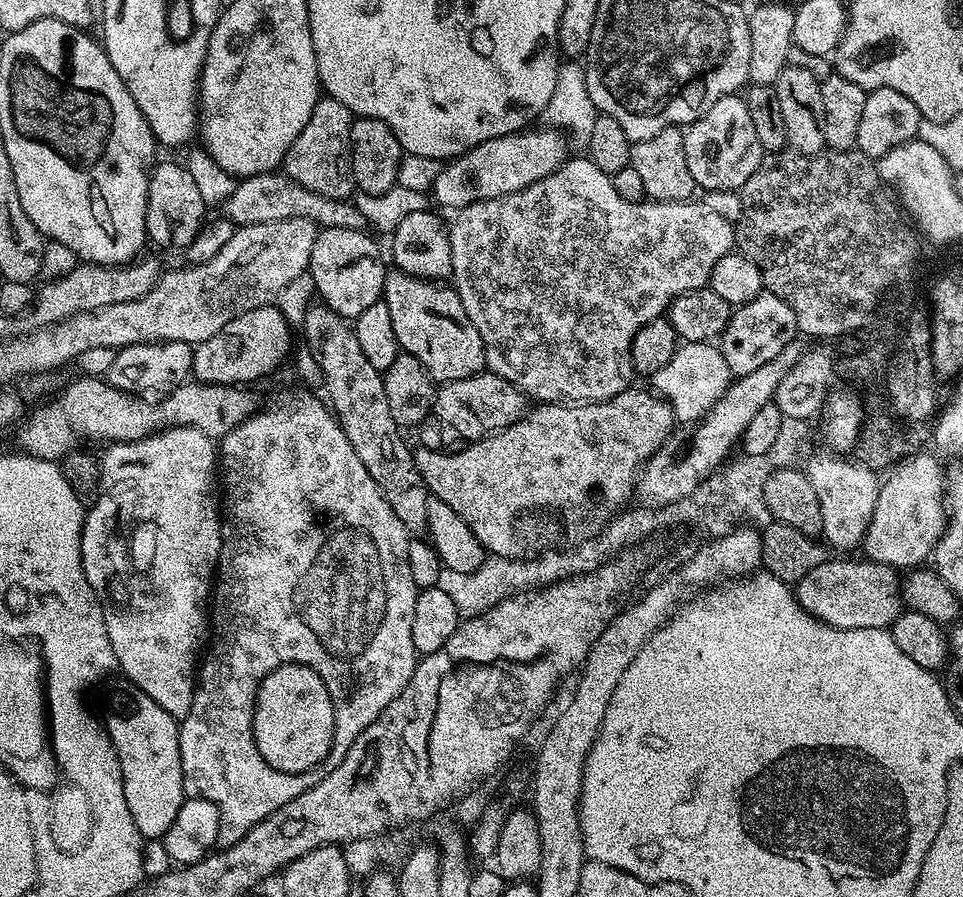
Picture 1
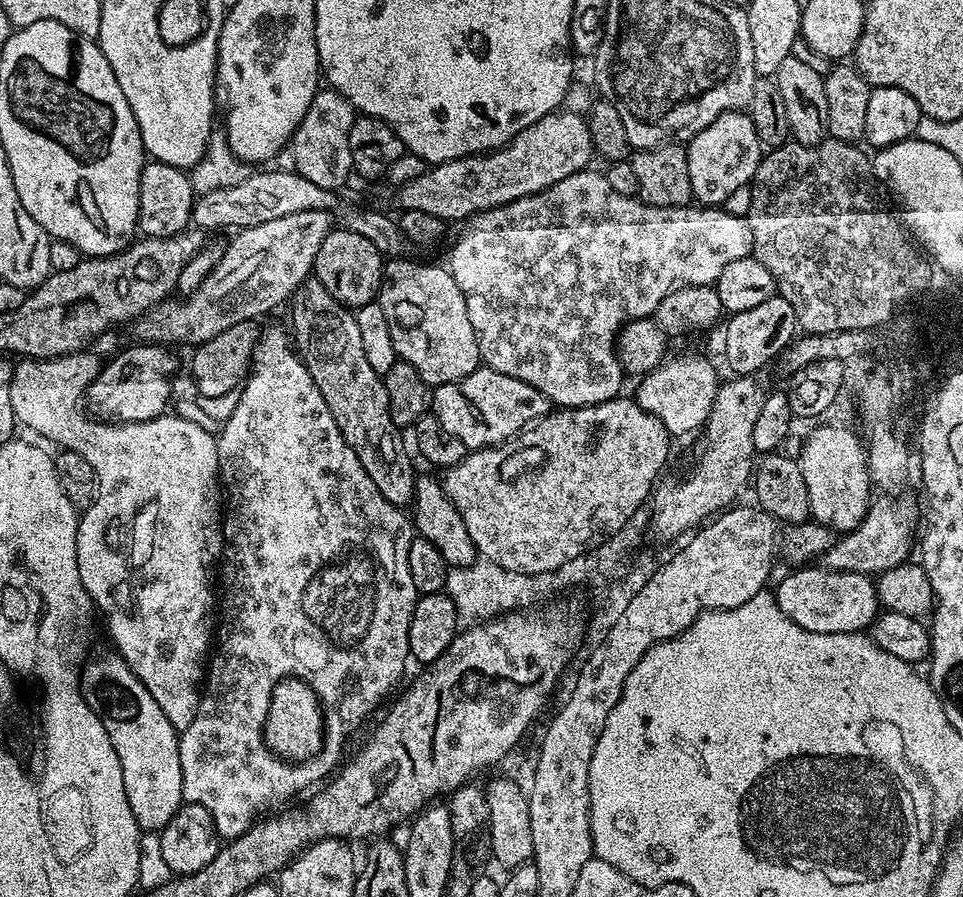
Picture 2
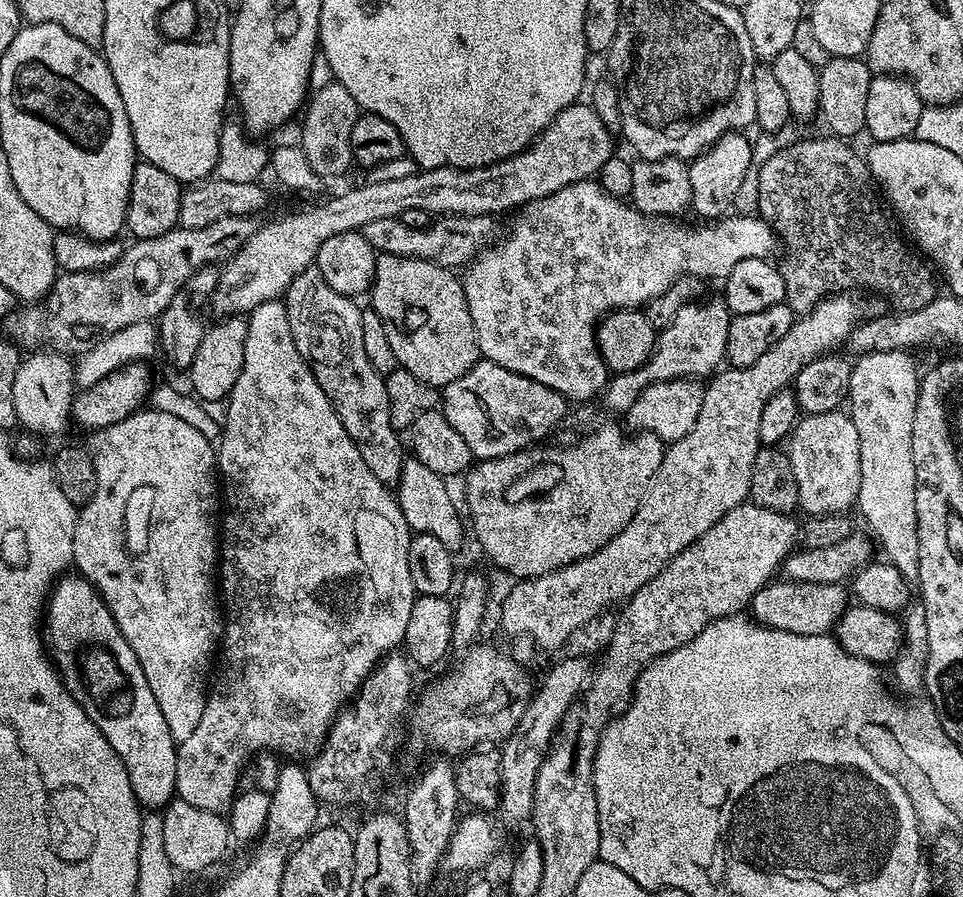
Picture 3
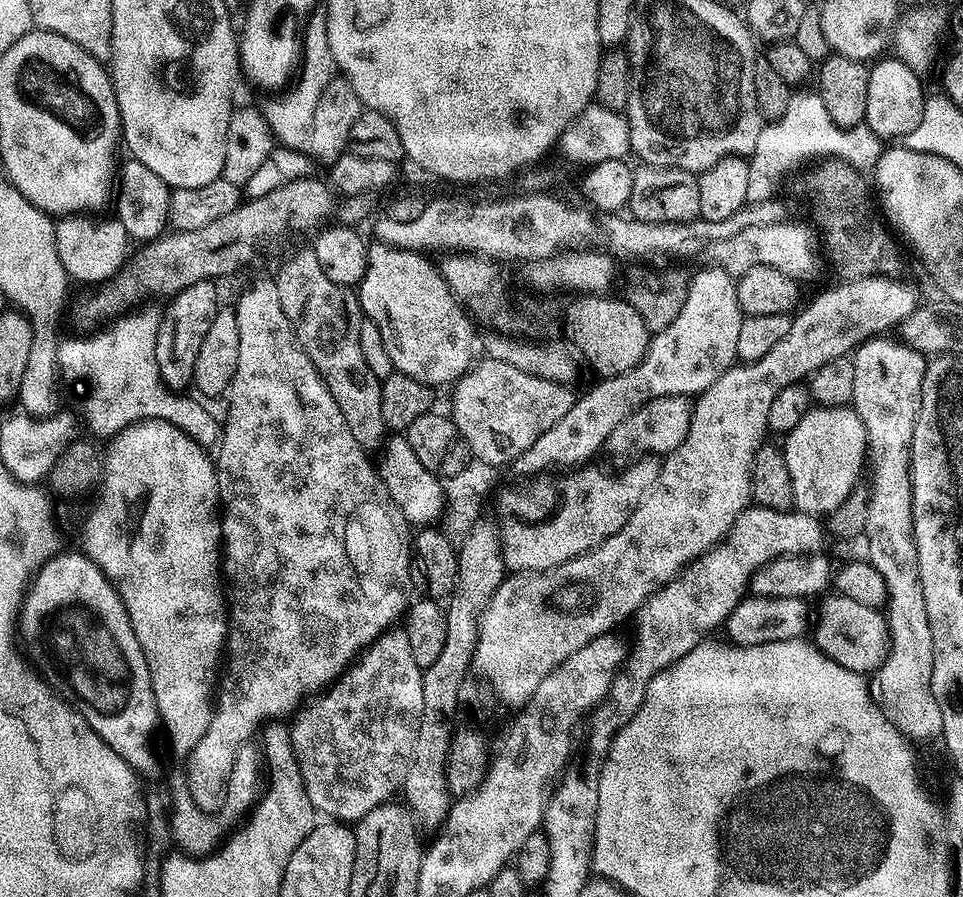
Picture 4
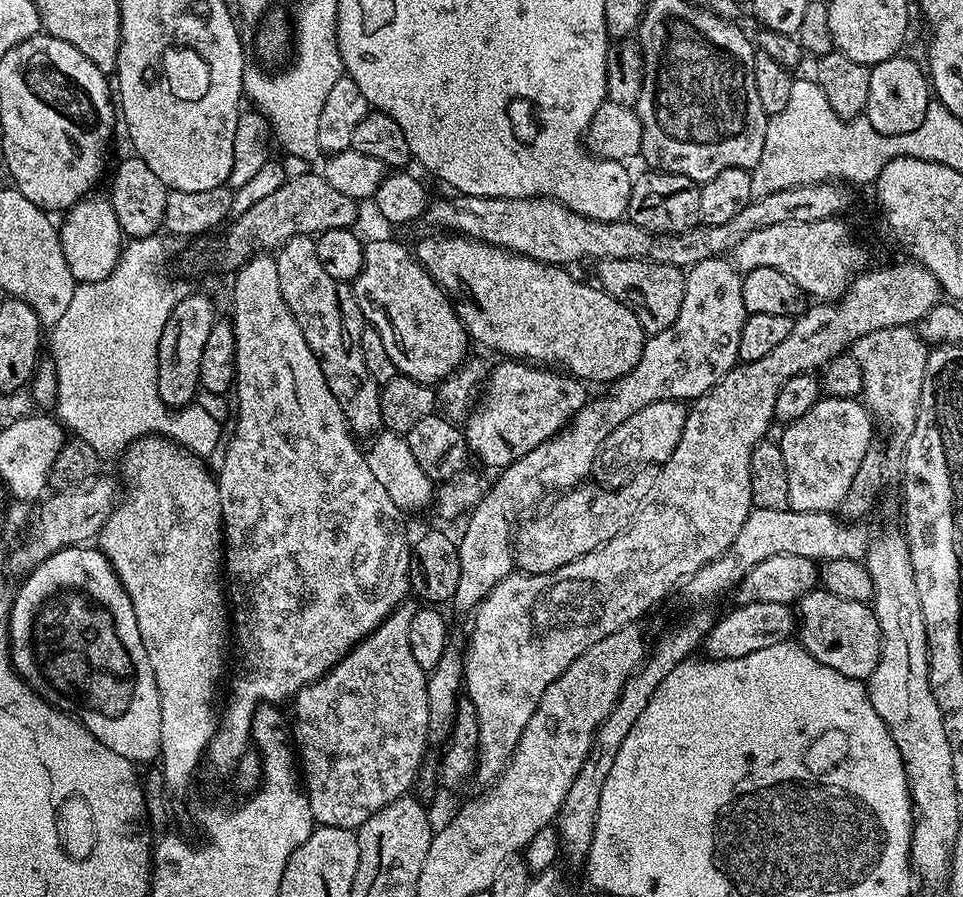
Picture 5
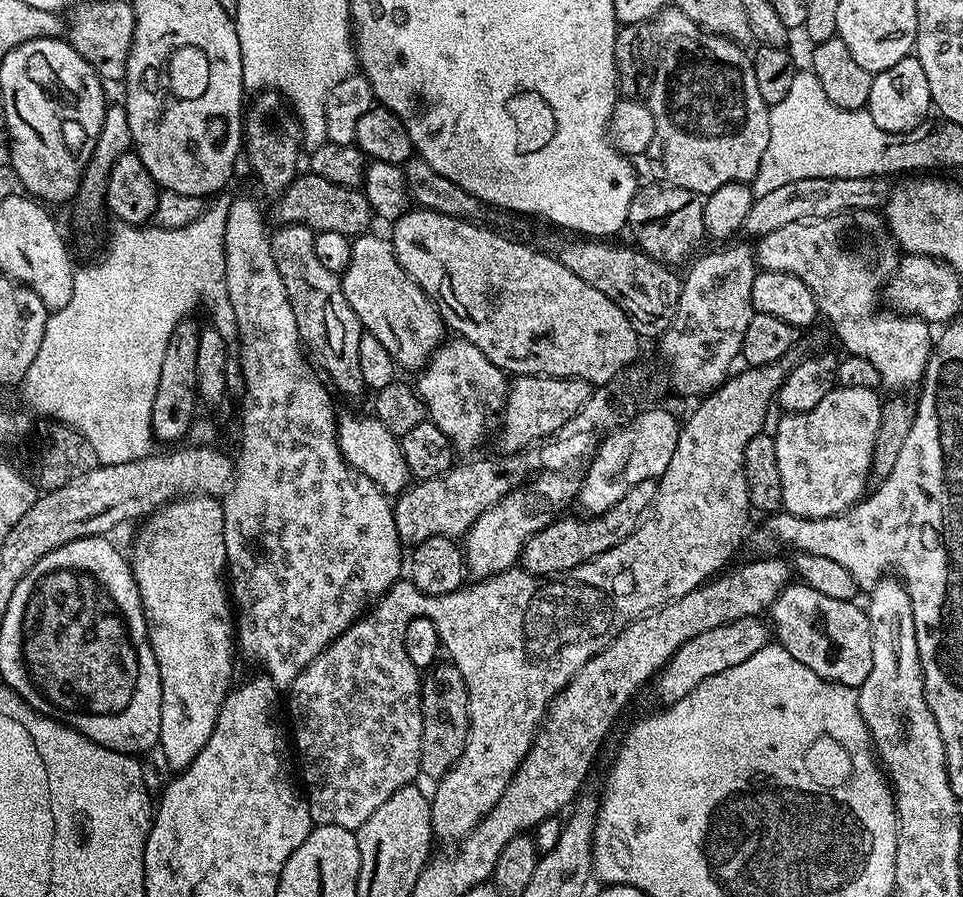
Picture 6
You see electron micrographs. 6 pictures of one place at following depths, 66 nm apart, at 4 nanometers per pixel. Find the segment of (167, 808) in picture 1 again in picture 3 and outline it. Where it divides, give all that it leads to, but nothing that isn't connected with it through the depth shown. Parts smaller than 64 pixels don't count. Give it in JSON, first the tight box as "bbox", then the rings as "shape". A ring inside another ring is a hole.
{"bbox":[42,574,177,810],"shape":[[[65,574],[57,579],[42,613],[42,643],[60,673],[64,688],[75,698],[78,706],[86,710],[90,722],[102,730],[106,742],[114,746],[114,754],[122,758],[136,801],[148,810],[160,810],[171,803],[176,796],[177,741],[172,739],[170,726],[166,726],[162,705],[154,702],[154,693],[146,683],[146,674],[142,674],[138,654],[134,654],[134,650],[130,650],[130,642],[122,638],[122,630],[118,630],[114,614],[110,614],[100,591],[89,580],[79,574]]]}

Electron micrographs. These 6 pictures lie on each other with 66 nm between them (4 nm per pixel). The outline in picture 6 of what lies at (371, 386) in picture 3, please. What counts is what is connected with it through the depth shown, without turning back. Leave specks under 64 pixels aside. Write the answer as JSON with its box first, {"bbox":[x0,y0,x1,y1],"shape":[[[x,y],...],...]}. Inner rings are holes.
{"bbox":[270,224,365,396],"shape":[[[286,224],[277,229],[270,236],[272,253],[294,310],[294,322],[298,322],[298,334],[303,347],[332,379],[331,387],[337,393],[340,391],[344,396],[365,395],[362,366],[358,363],[358,342],[362,335],[360,319],[358,314],[354,314],[350,302],[346,302],[346,294],[340,285],[341,277],[326,270],[326,266],[318,262],[318,254],[314,254],[316,233],[311,228],[301,224]]]}

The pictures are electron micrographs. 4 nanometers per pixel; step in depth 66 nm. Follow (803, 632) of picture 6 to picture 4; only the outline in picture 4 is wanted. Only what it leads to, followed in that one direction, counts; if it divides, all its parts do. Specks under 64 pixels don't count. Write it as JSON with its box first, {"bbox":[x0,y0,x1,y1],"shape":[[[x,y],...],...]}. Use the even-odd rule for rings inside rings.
{"bbox":[814,594,888,674],"shape":[[[839,594],[825,595],[820,602],[820,617],[814,620],[816,647],[838,662],[838,666],[846,666],[846,670],[871,674],[880,668],[888,656],[888,622],[885,613],[879,608],[858,606],[858,602],[850,602],[850,598]]]}

